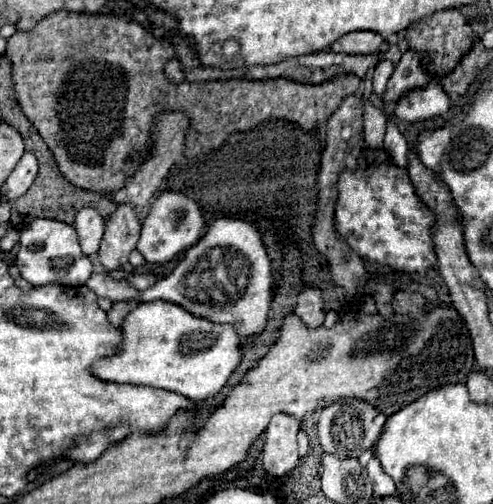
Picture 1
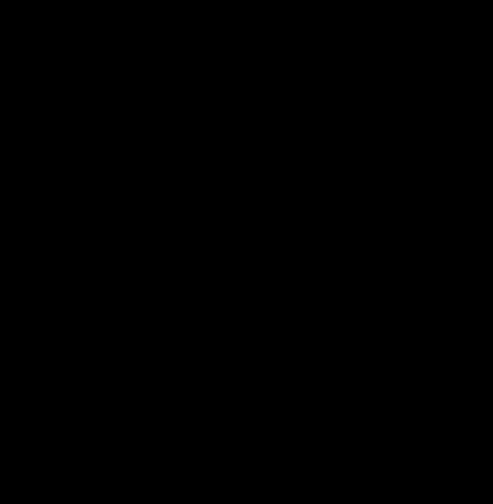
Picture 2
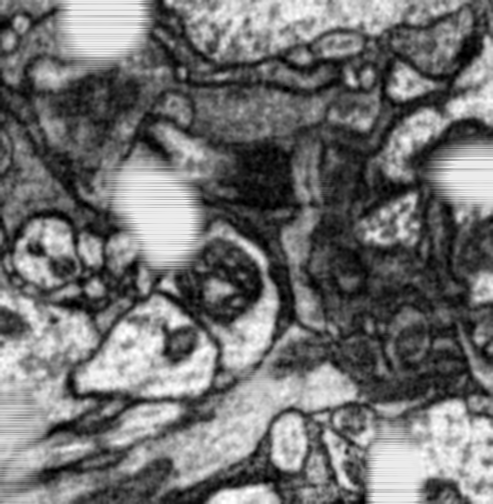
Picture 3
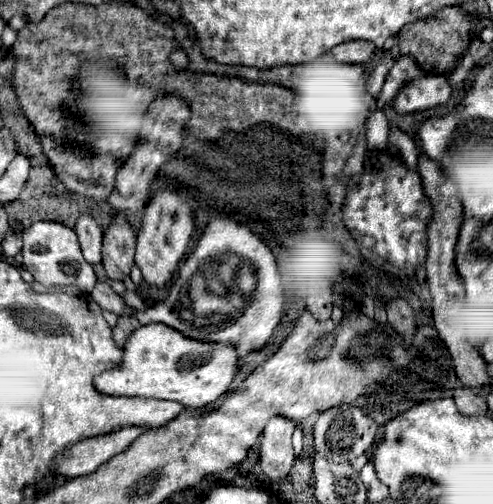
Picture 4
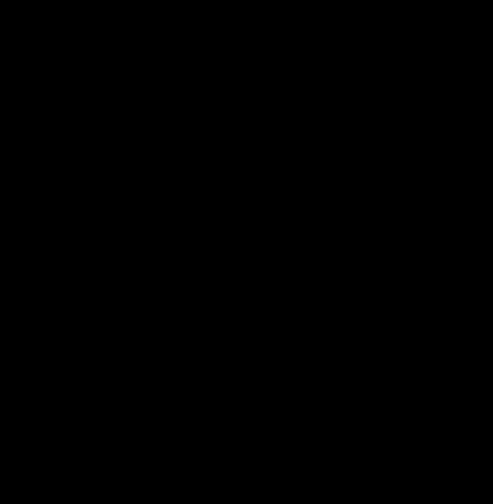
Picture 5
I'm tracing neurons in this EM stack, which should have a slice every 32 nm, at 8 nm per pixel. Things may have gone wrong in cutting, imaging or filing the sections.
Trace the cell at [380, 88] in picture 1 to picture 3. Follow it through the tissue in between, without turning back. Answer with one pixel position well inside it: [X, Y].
[367, 76]

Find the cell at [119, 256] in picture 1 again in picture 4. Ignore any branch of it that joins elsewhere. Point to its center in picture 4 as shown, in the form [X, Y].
[118, 249]

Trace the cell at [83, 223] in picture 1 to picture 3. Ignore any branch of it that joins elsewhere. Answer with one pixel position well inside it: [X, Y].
[90, 244]

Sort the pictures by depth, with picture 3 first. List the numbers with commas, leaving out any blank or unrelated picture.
3, 4, 1

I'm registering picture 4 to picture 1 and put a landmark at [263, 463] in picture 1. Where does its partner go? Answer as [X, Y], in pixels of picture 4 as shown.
[260, 464]

